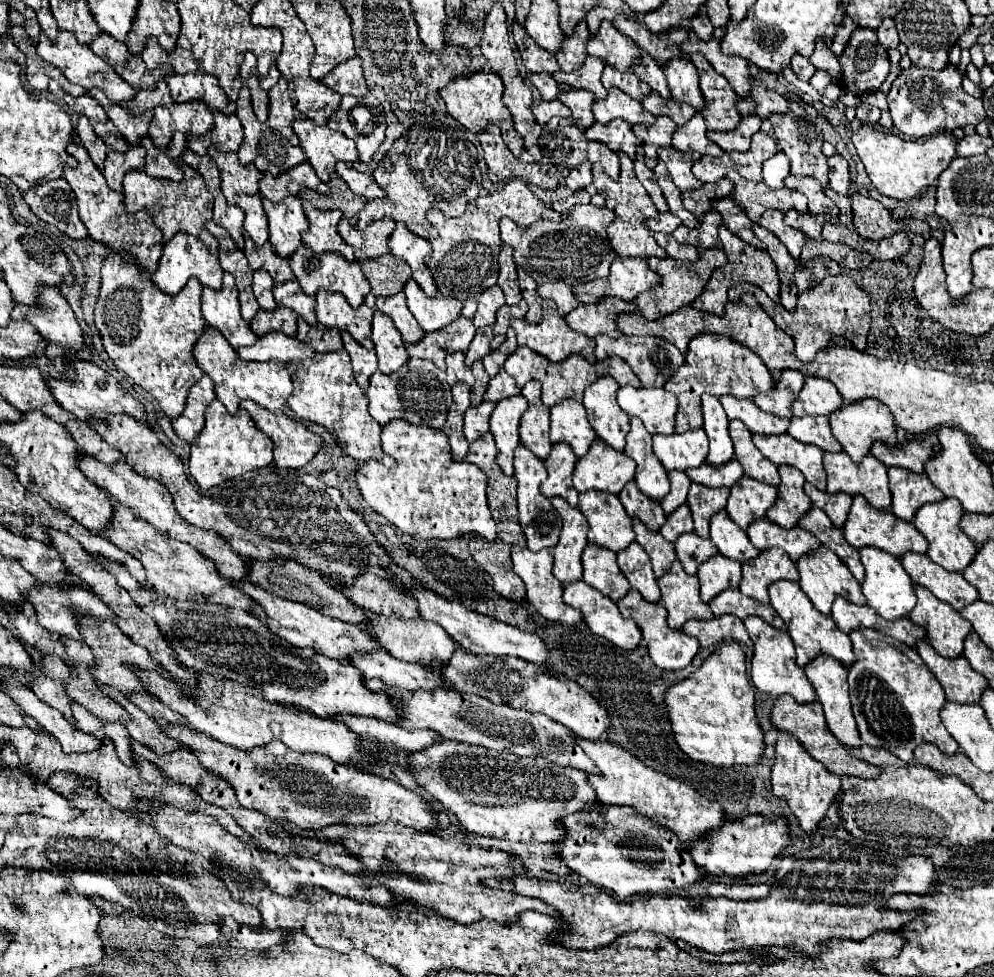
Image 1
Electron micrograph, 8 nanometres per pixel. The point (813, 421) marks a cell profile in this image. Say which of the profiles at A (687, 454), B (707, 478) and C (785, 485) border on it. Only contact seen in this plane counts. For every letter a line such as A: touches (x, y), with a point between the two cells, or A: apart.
A: apart
B: apart
C: apart

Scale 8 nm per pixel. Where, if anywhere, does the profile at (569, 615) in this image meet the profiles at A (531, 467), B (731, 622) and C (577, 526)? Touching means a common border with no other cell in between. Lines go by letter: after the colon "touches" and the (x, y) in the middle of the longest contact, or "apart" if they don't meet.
A: touches (537, 550)
B: apart
C: touches (552, 568)

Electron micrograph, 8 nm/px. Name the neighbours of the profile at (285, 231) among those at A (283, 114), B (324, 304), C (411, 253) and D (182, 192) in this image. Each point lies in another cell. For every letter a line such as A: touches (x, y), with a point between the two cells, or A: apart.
A: apart
B: apart
C: apart
D: apart

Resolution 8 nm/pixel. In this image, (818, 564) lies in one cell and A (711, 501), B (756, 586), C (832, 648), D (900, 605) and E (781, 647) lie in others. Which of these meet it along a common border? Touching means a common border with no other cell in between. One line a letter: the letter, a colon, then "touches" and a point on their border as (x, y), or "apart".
A: apart
B: touches (797, 571)
C: touches (811, 601)
D: touches (862, 592)
E: apart

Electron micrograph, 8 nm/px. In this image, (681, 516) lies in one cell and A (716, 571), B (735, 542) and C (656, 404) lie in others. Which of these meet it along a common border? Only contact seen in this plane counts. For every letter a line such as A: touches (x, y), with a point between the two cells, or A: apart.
A: apart
B: apart
C: apart

